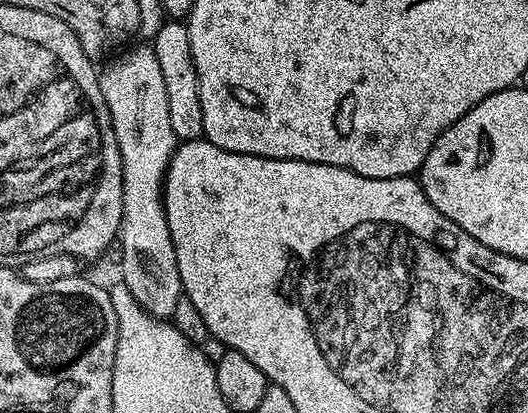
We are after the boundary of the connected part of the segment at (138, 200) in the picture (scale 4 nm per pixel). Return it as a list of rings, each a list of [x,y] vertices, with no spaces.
[[[148,44],[141,45],[138,49],[128,49],[117,55],[122,57],[114,56],[108,62],[110,65],[105,70],[102,68],[99,73],[99,87],[103,91],[103,99],[111,115],[115,143],[119,143],[119,155],[123,167],[123,215],[119,234],[120,280],[127,287],[127,291],[135,295],[135,303],[139,303],[143,311],[147,311],[153,317],[169,319],[172,318],[176,304],[183,298],[183,290],[179,279],[179,263],[175,259],[173,240],[165,218],[163,194],[165,172],[169,170],[173,152],[177,150],[179,142],[175,131],[171,131],[171,114],[167,108],[167,86],[163,83],[163,70],[159,67],[159,59],[155,59],[155,51]]]

